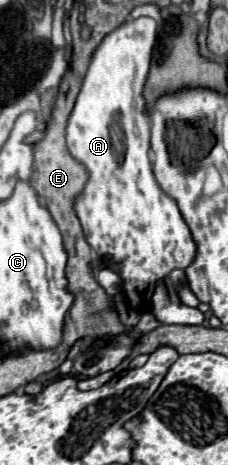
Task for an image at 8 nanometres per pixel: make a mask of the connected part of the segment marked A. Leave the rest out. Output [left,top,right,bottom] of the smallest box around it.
[67,17,195,307]

